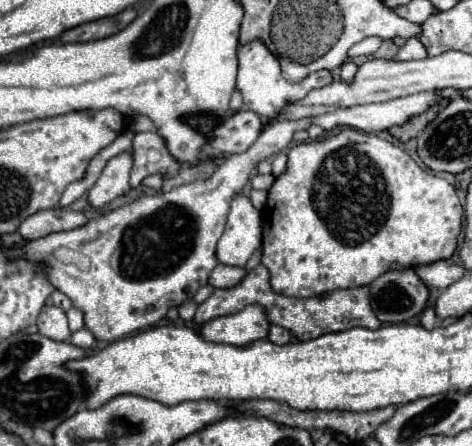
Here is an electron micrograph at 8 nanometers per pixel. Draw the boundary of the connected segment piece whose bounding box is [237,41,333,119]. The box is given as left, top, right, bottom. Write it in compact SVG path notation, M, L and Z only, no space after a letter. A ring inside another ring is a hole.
M253 41L253 43L247 43L247 45L239 47L237 59L239 59L237 91L243 95L243 109L245 111L255 111L257 115L261 115L265 119L275 119L287 103L295 103L299 99L303 99L311 89L325 87L325 85L333 83L333 75L329 71L313 73L307 81L301 81L301 83L285 81L283 75L281 75L279 61L271 55L271 51L261 41Z

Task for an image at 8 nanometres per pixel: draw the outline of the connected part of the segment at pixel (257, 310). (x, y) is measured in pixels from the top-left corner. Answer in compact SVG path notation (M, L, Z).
M247 305L243 311L235 315L217 317L203 325L201 335L207 341L227 343L227 345L247 345L267 337L271 323L267 321L267 313L259 305Z

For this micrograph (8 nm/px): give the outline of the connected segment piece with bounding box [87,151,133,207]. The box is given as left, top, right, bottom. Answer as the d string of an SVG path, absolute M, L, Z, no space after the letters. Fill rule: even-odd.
M129 151L113 157L105 165L97 183L89 189L89 195L87 195L89 205L91 207L103 207L103 205L111 203L113 199L121 197L123 193L127 193L131 189L129 187L131 165L133 165L133 157Z

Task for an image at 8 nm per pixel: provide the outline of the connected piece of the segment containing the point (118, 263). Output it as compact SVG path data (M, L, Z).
M431 91L385 103L355 105L297 121L275 121L263 129L253 147L245 153L229 155L209 179L179 185L167 193L143 195L79 229L27 241L23 255L33 263L43 263L43 267L47 267L51 283L83 313L85 327L97 341L111 343L135 331L155 327L171 307L179 307L183 301L195 297L197 289L207 285L209 275L217 265L215 245L225 229L231 199L241 193L249 181L249 173L253 173L261 159L269 159L289 147L295 131L319 125L325 131L351 127L363 133L381 133L429 111L433 105L441 103L441 99L441 95Z

